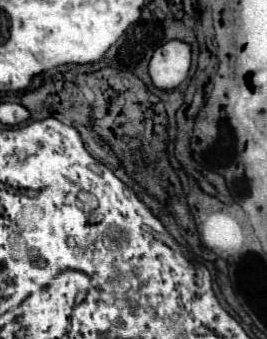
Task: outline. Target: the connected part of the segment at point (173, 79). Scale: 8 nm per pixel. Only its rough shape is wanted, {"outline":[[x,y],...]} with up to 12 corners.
{"outline":[[169,41],[149,63],[159,89],[179,87],[191,69],[191,45]]}

